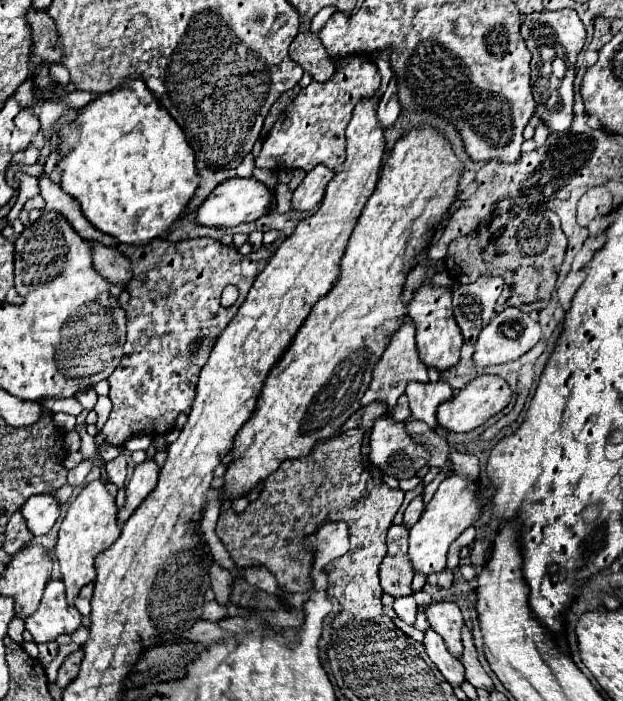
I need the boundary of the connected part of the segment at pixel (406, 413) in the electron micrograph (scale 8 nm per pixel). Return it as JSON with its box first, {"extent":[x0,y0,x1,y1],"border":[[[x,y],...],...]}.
{"extent":[392,398,410,422],"border":[[[400,398],[400,400],[398,400],[396,408],[392,410],[392,416],[394,416],[394,420],[398,420],[398,422],[406,422],[406,420],[410,420],[410,408],[408,408],[408,398]]]}

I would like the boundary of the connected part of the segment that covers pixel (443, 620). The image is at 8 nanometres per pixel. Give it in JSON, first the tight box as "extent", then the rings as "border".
{"extent":[426,602,464,658],"border":[[[436,602],[436,604],[430,604],[426,608],[426,618],[428,618],[428,624],[432,630],[436,630],[442,638],[444,638],[444,644],[448,646],[448,652],[456,658],[462,656],[462,640],[460,640],[460,632],[464,628],[464,618],[462,618],[462,612],[460,608],[454,604],[454,602]]]}

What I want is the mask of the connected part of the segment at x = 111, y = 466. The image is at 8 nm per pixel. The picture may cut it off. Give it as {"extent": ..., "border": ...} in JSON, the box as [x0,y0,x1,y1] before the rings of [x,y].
{"extent":[106,454,126,488],"border":[[[124,454],[106,462],[106,474],[108,474],[108,480],[114,482],[118,488],[124,486],[124,480],[126,480],[126,458],[124,458]]]}

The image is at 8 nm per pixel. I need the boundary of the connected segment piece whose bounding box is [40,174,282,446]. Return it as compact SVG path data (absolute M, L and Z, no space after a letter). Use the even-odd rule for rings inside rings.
M44 174L40 176L40 194L46 200L46 210L62 214L84 240L114 246L132 262L134 276L126 284L126 292L130 294L130 302L126 306L128 338L124 344L124 356L108 378L112 412L102 434L110 444L122 446L138 432L158 436L174 430L178 414L190 412L198 372L206 364L212 344L226 328L228 316L232 316L228 314L228 308L220 304L220 294L226 286L226 264L240 262L242 258L240 276L244 276L242 286L248 292L260 268L268 262L270 252L282 242L282 238L272 244L262 244L260 250L246 256L240 256L236 246L224 246L212 238L180 242L154 238L146 246L128 246L94 228L82 214L80 204L72 196L64 194L64 190L58 184L52 184ZM196 338L204 338L206 344L196 350L196 356L186 356L186 348L190 348Z

